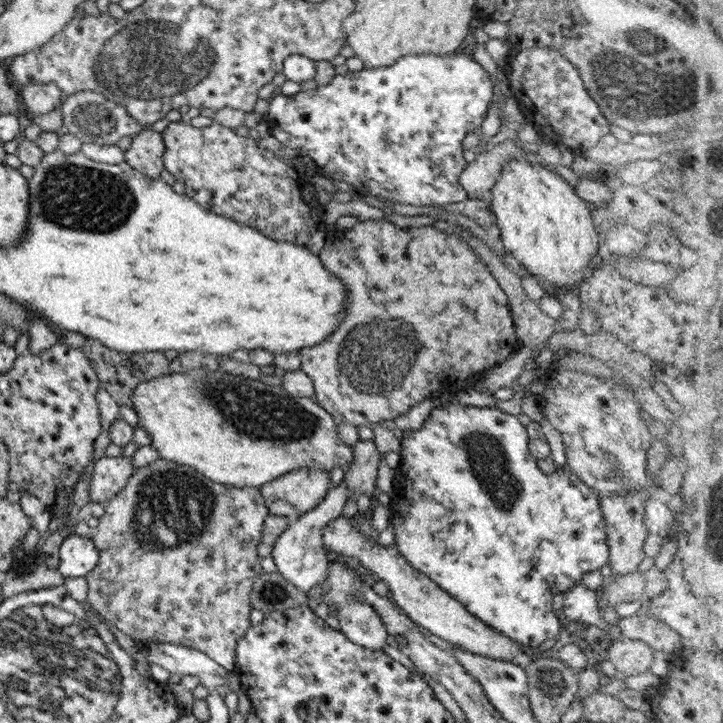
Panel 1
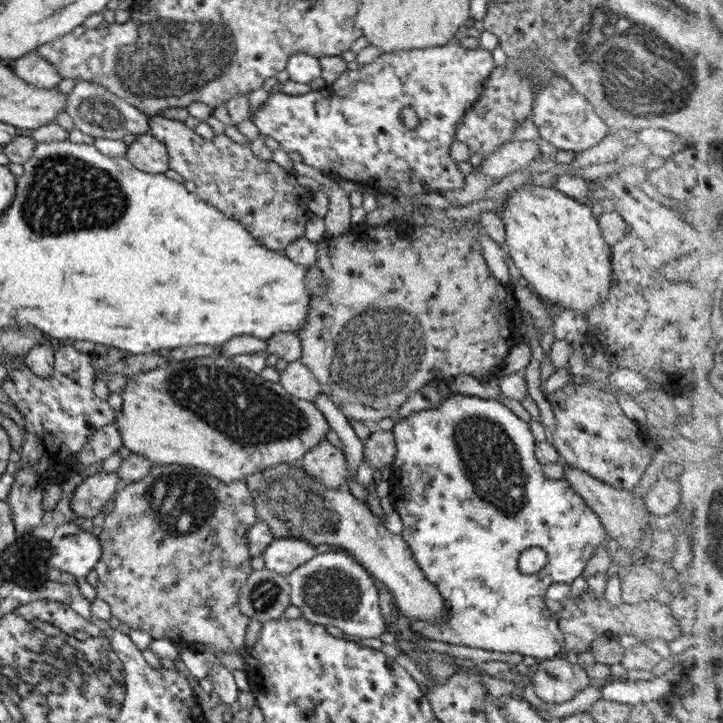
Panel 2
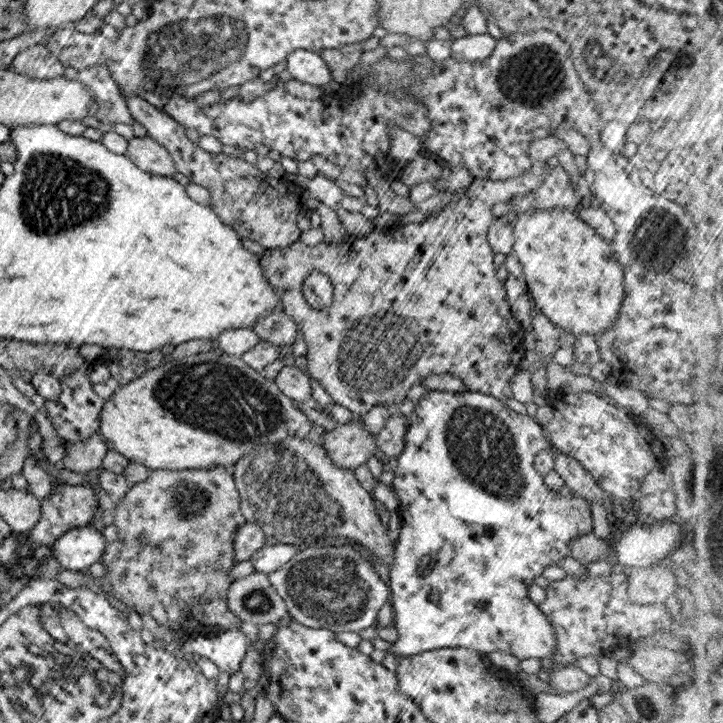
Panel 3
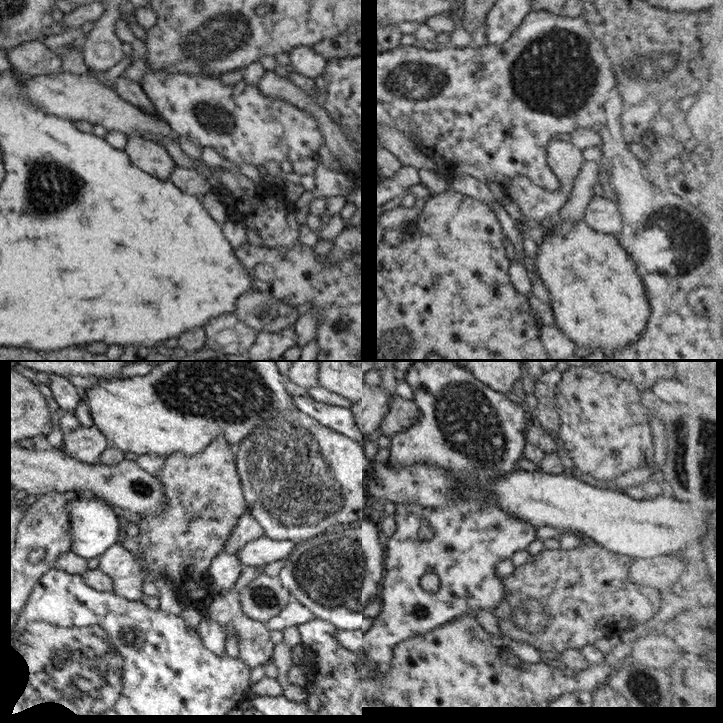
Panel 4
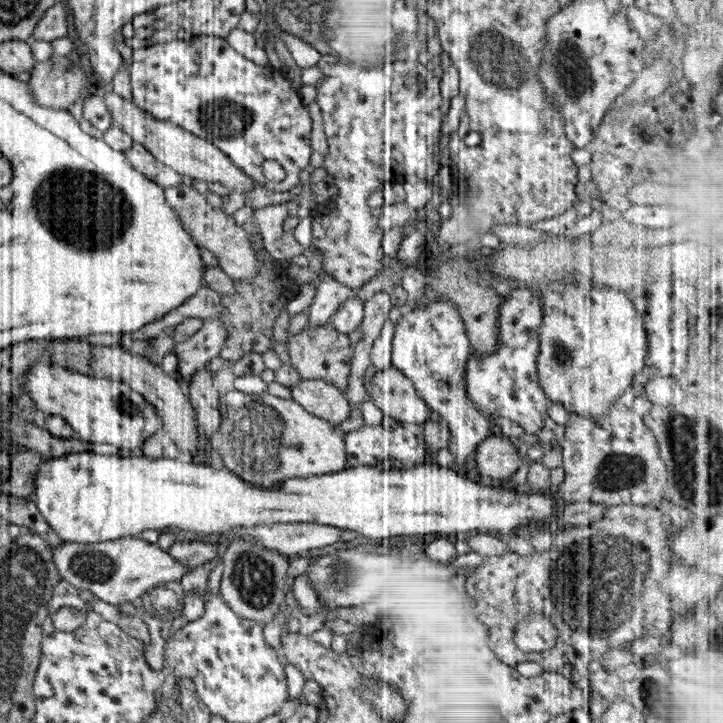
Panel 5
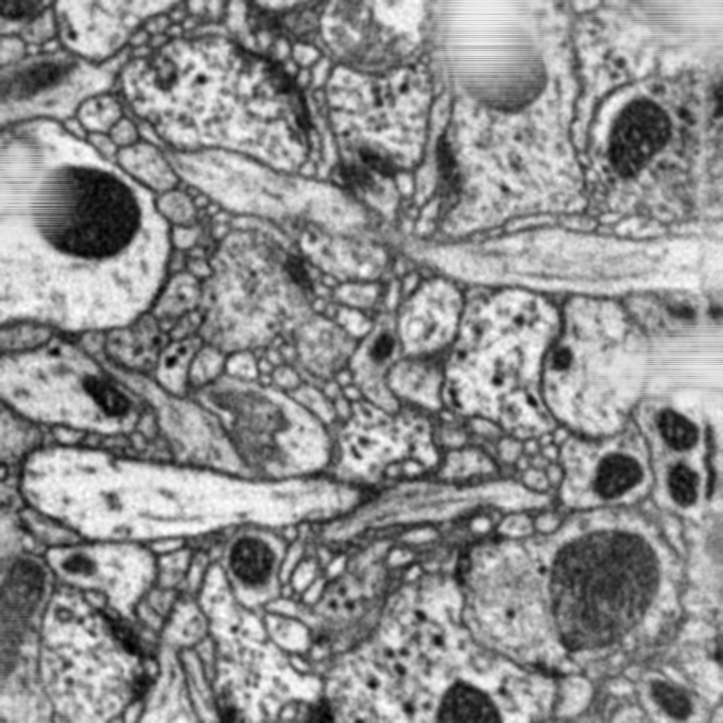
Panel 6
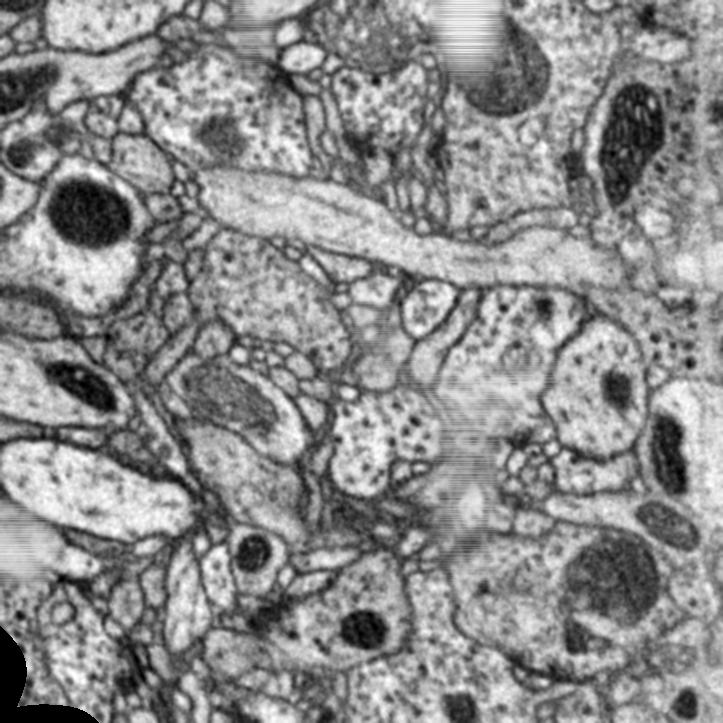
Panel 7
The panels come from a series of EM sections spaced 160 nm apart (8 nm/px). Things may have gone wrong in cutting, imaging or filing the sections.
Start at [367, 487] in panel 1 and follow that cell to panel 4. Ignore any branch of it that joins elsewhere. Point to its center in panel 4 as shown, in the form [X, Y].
[401, 415]

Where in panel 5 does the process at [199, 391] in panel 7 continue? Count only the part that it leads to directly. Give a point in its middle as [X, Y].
[262, 439]

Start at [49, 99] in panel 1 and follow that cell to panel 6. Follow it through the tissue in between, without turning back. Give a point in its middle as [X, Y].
[9, 49]

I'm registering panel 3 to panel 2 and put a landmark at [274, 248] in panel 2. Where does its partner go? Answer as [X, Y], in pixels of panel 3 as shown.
[274, 248]

